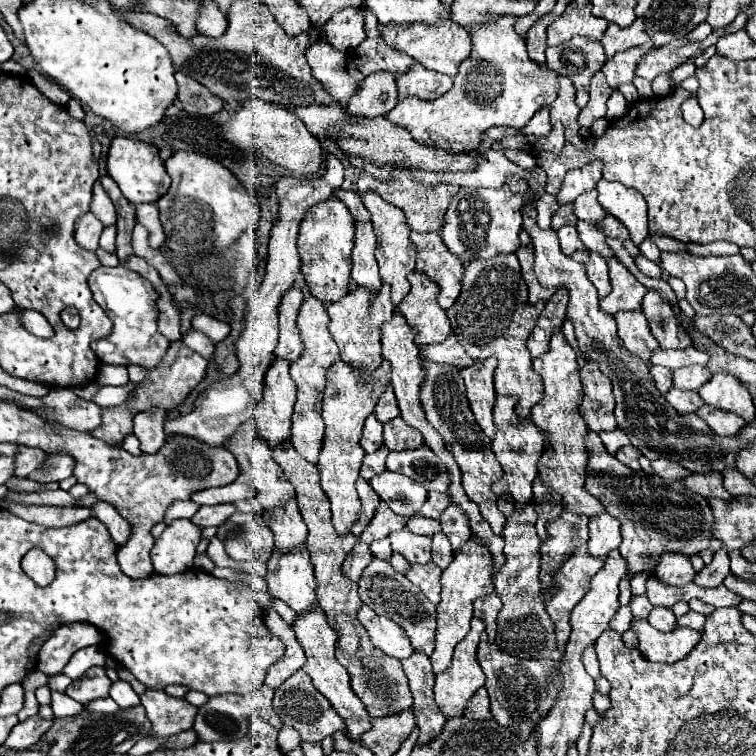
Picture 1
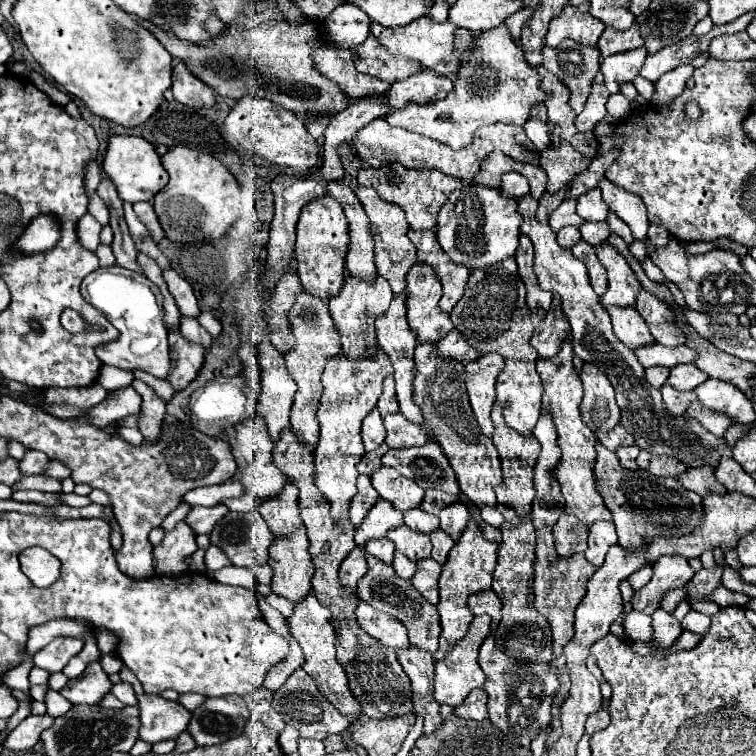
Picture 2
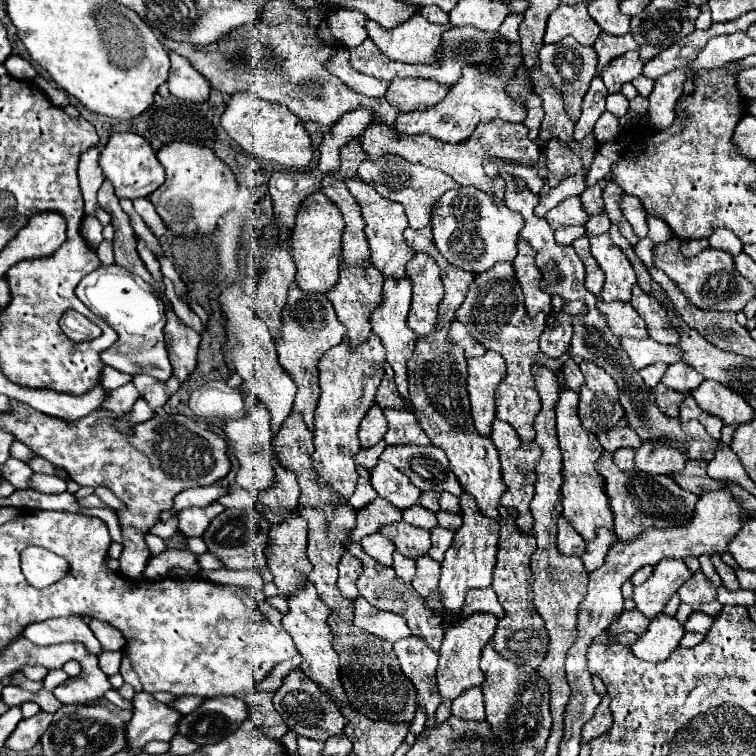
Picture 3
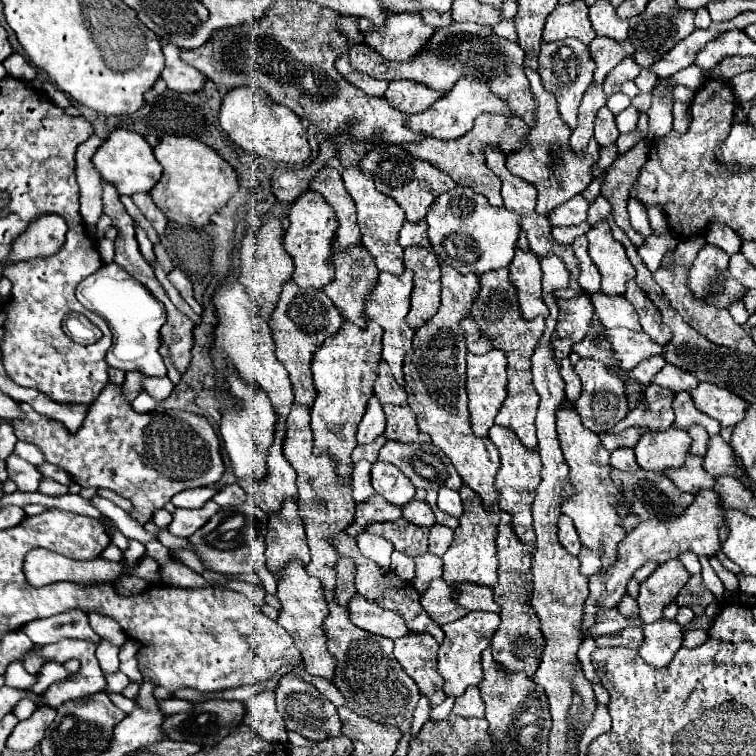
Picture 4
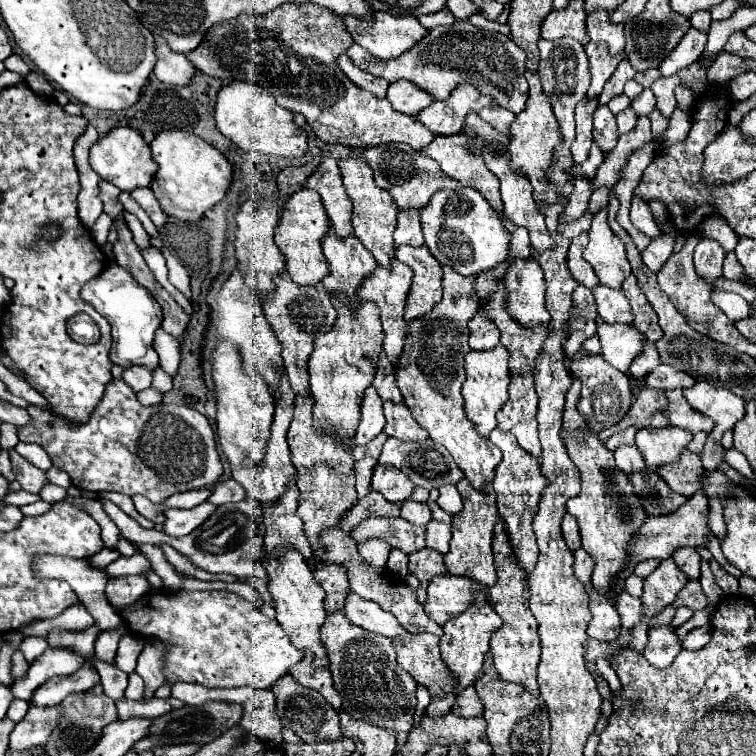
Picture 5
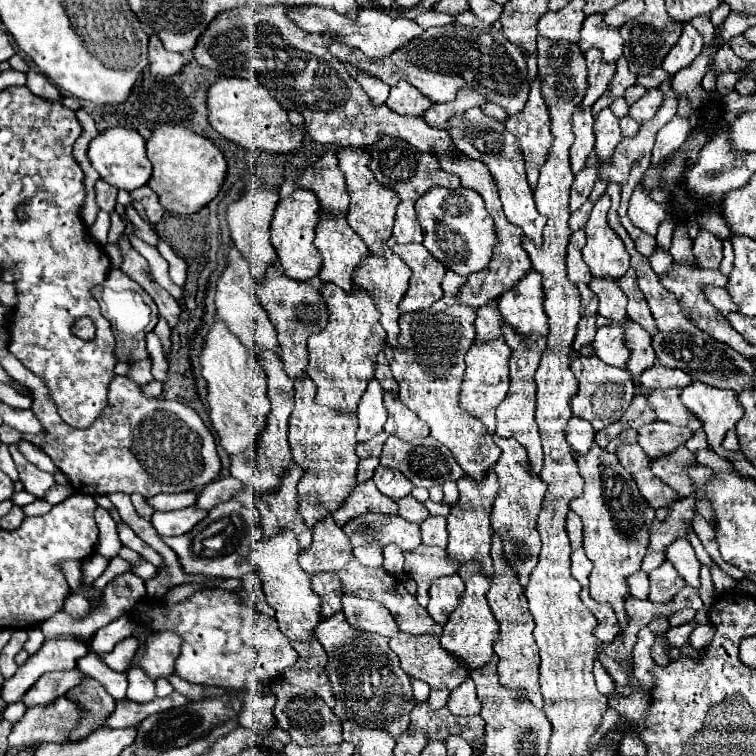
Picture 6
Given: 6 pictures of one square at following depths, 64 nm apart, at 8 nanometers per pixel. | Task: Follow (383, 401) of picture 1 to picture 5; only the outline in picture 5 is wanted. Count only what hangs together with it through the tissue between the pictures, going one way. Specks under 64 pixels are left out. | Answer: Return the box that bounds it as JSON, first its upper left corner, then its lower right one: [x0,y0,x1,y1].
[372,356,404,404]

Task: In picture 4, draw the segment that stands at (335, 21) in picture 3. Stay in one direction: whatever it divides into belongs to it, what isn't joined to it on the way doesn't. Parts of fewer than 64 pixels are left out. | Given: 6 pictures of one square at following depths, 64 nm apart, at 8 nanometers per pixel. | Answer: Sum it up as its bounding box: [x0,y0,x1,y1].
[336,16,362,44]

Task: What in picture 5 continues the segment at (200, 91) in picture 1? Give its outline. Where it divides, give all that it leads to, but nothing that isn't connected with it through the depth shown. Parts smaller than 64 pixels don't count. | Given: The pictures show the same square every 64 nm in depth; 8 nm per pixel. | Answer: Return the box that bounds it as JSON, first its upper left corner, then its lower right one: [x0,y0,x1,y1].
[154,40,194,86]

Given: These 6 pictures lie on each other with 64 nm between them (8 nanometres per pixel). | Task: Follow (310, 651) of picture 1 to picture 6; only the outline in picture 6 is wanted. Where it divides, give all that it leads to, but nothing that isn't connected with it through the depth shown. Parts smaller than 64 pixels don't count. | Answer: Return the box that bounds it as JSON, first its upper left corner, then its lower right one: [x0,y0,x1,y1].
[254,530,320,642]

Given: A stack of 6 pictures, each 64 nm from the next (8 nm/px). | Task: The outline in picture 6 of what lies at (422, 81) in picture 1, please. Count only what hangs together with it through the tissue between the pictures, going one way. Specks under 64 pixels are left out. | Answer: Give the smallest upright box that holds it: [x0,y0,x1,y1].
[386,82,432,116]

